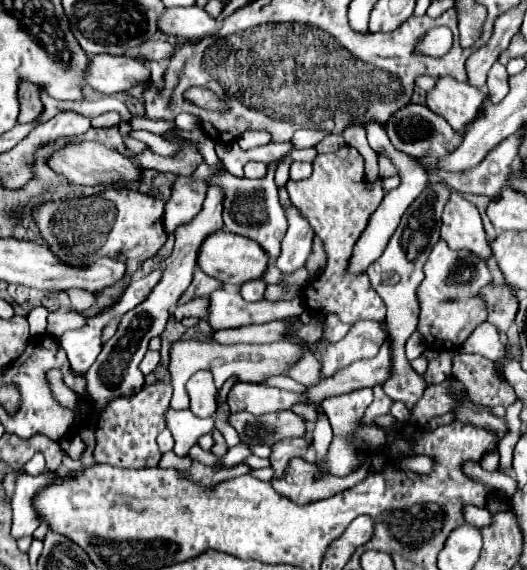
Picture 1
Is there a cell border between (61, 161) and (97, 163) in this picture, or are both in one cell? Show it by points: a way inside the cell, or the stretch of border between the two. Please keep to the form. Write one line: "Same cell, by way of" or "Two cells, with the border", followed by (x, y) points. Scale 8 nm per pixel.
Same cell, by way of (79, 158)

